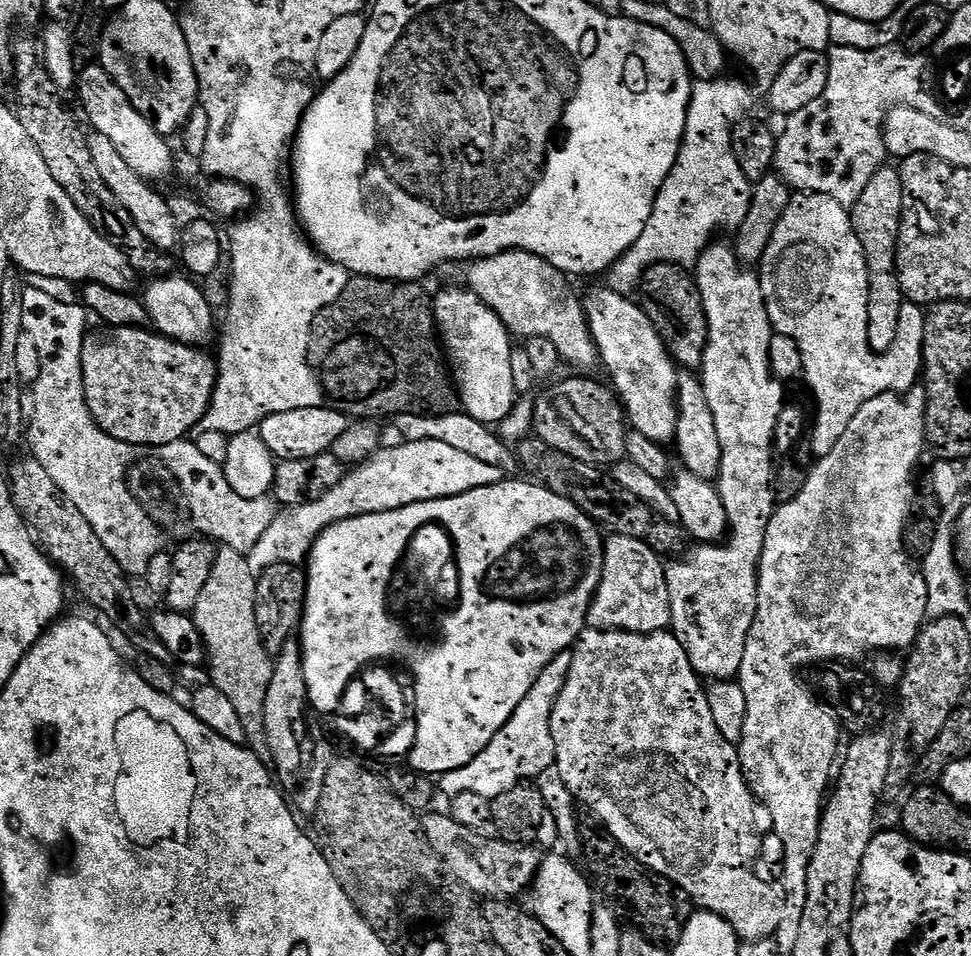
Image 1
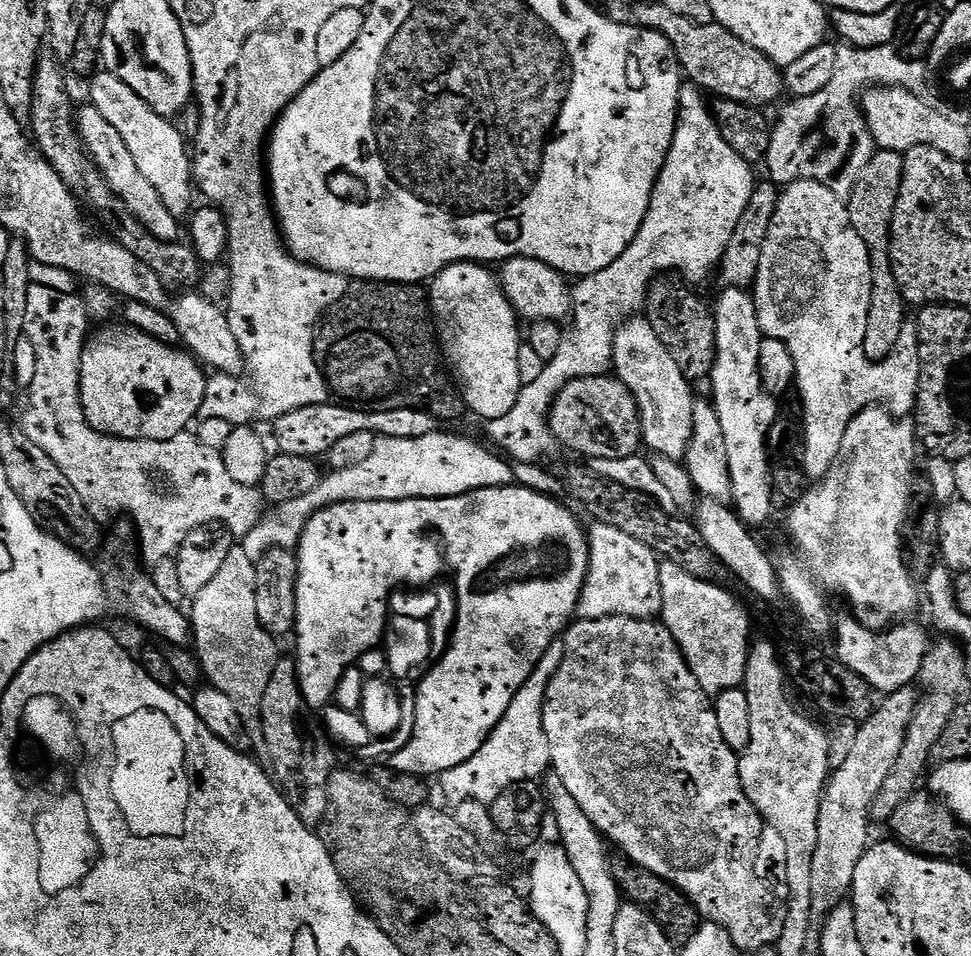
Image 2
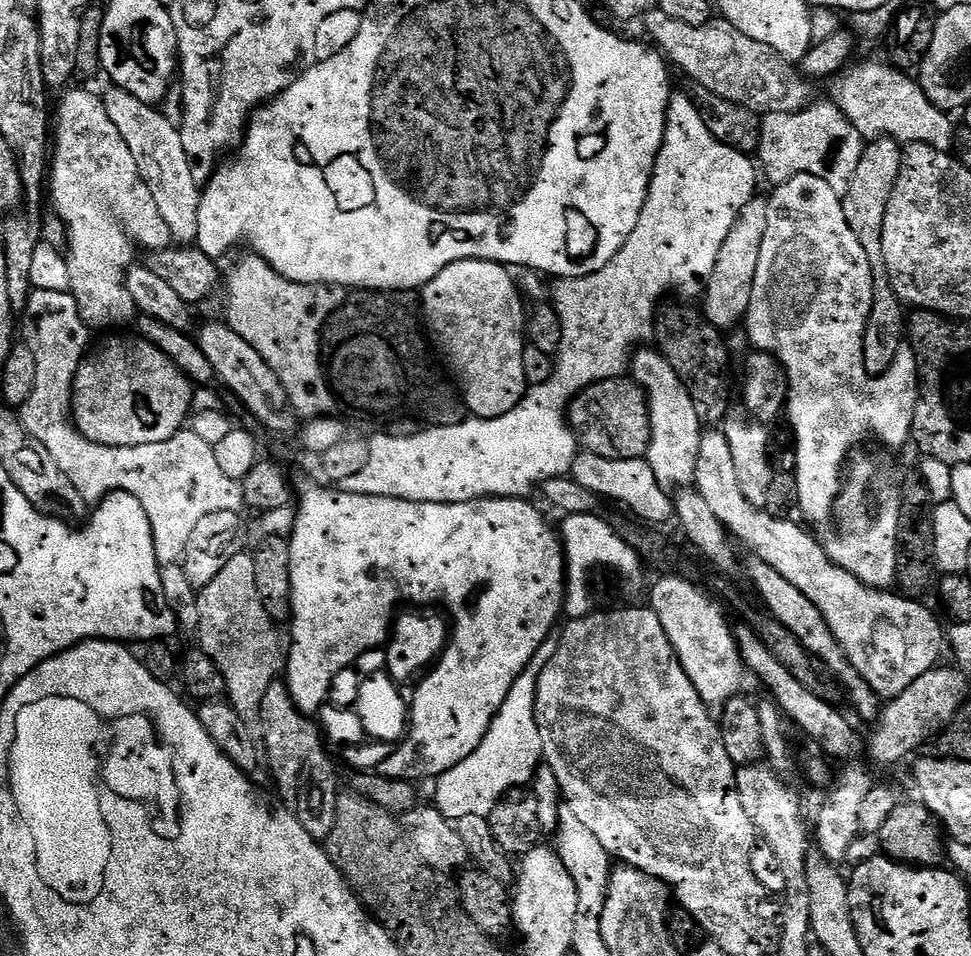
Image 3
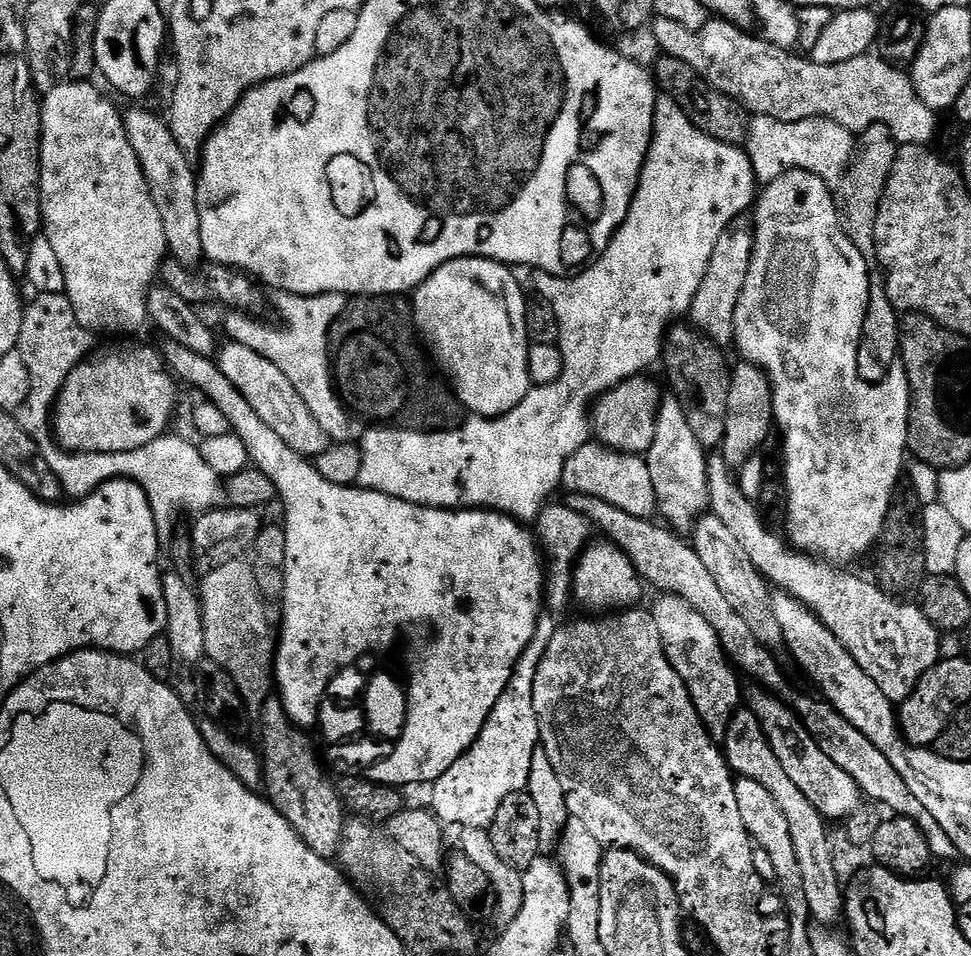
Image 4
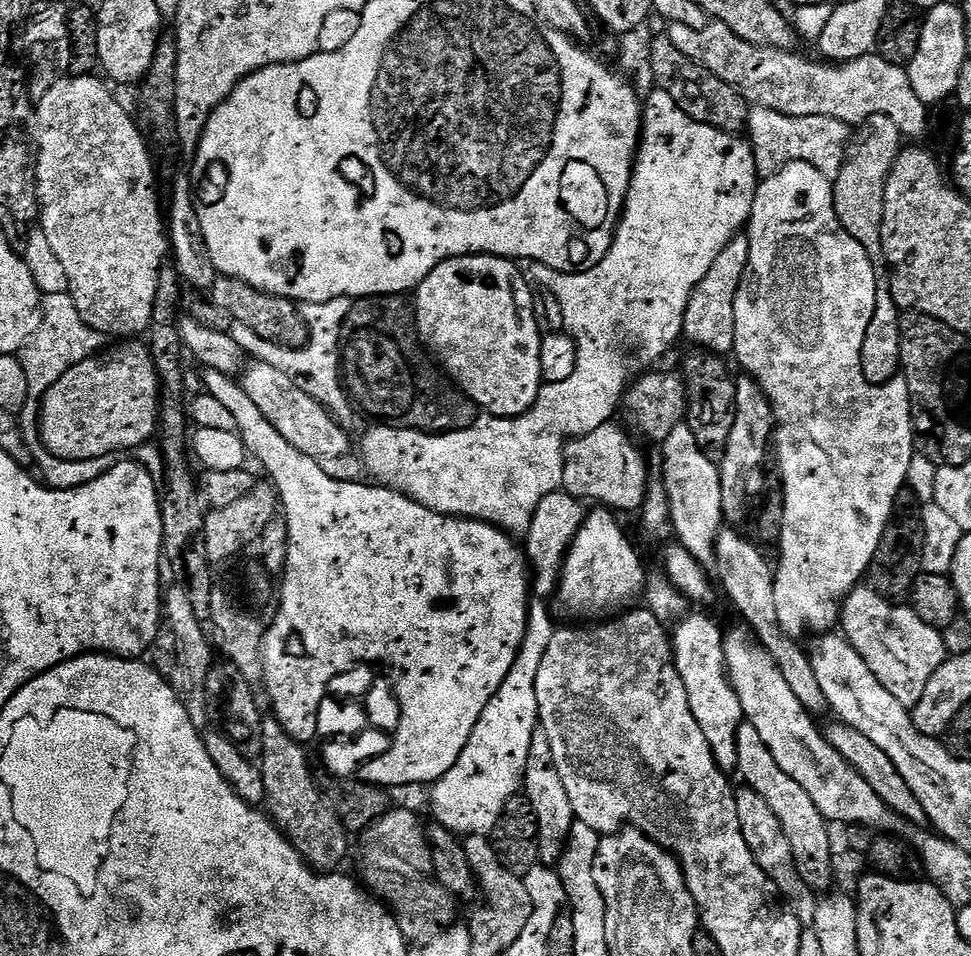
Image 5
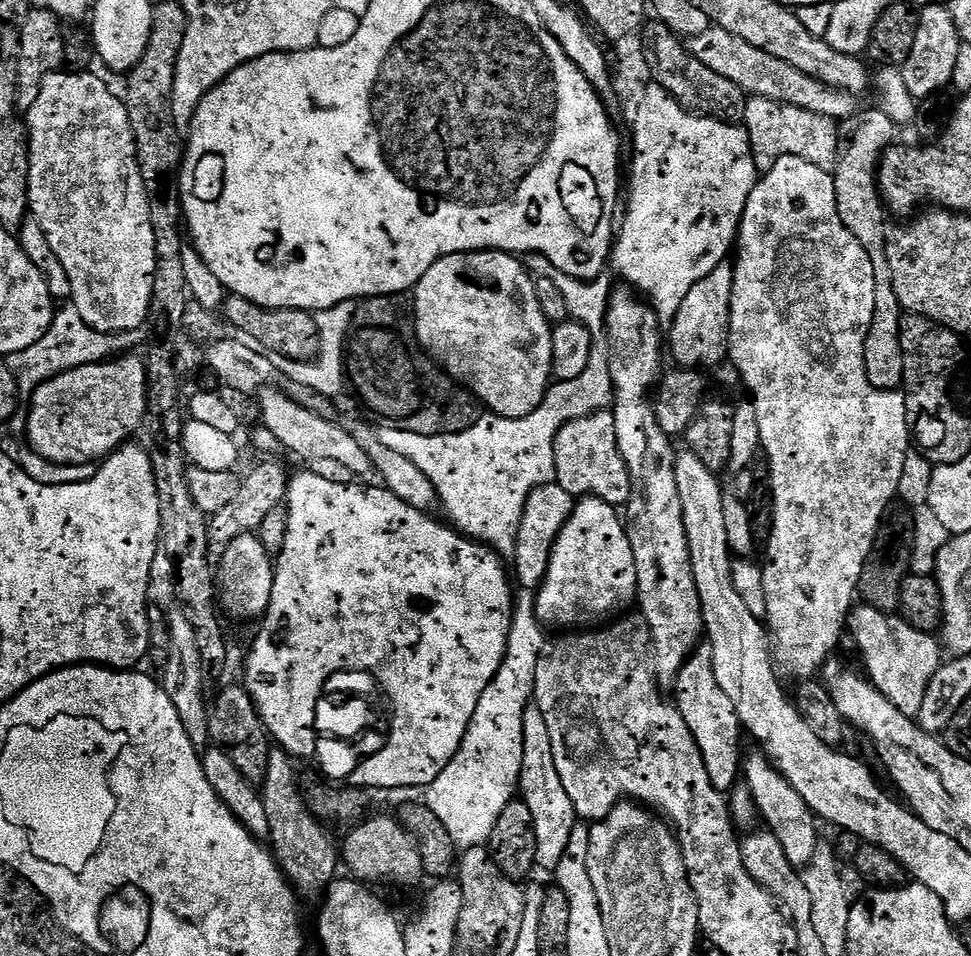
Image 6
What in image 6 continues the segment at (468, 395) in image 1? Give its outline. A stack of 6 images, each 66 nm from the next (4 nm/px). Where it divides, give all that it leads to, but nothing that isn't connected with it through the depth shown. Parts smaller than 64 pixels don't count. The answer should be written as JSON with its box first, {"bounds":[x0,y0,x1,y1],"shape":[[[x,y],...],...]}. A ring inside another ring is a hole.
{"bounds":[414,250,553,420],"shape":[[[495,250],[455,252],[436,260],[414,289],[414,319],[420,347],[491,415],[507,420],[529,416],[543,402],[552,376],[553,325],[538,306],[532,281],[528,269],[515,255]]]}

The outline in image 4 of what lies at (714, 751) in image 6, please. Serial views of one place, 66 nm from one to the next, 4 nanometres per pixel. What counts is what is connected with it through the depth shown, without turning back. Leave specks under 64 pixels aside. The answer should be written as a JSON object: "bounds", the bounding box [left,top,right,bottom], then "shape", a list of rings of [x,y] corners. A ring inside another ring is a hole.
{"bounds":[650,594,742,733],"shape":[[[660,594],[656,597],[656,605],[651,605],[650,611],[658,622],[658,630],[662,634],[664,649],[670,662],[684,680],[704,725],[713,733],[723,733],[733,711],[739,709],[742,704],[737,669],[724,651],[714,626],[694,606],[678,596]]]}

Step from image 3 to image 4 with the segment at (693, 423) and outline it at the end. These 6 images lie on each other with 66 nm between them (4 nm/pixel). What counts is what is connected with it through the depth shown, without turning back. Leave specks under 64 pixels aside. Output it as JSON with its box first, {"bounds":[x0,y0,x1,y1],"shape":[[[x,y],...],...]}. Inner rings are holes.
{"bounds":[646,399,710,534],"shape":[[[665,399],[661,403],[654,442],[646,453],[646,461],[654,482],[659,515],[664,515],[669,521],[664,520],[677,533],[688,534],[696,527],[696,521],[700,519],[710,504],[708,496],[709,457],[706,455],[706,449],[698,442],[685,405],[679,399],[676,400]]]}

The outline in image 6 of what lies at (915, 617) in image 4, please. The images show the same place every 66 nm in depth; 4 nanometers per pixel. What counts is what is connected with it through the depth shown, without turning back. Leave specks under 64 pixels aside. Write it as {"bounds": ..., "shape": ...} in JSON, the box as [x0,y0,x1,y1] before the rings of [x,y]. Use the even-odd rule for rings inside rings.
{"bounds":[850,606,942,718],"shape":[[[867,606],[853,607],[850,613],[850,632],[856,635],[856,648],[864,655],[864,668],[872,685],[902,714],[915,718],[922,710],[926,686],[942,663],[942,644],[931,632],[923,632],[905,622],[904,617]]]}

